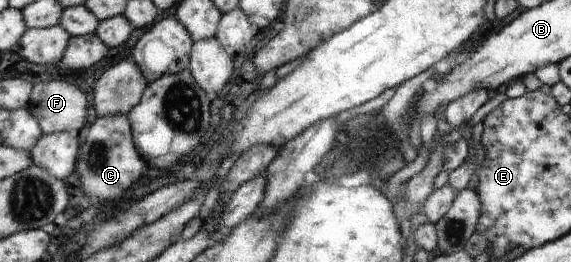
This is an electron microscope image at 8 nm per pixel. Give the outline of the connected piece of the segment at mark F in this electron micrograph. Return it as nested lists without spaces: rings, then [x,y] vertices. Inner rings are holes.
[[[52,80],[35,85],[29,110],[41,121],[45,134],[80,131],[88,123],[88,97],[80,87],[63,80]]]

